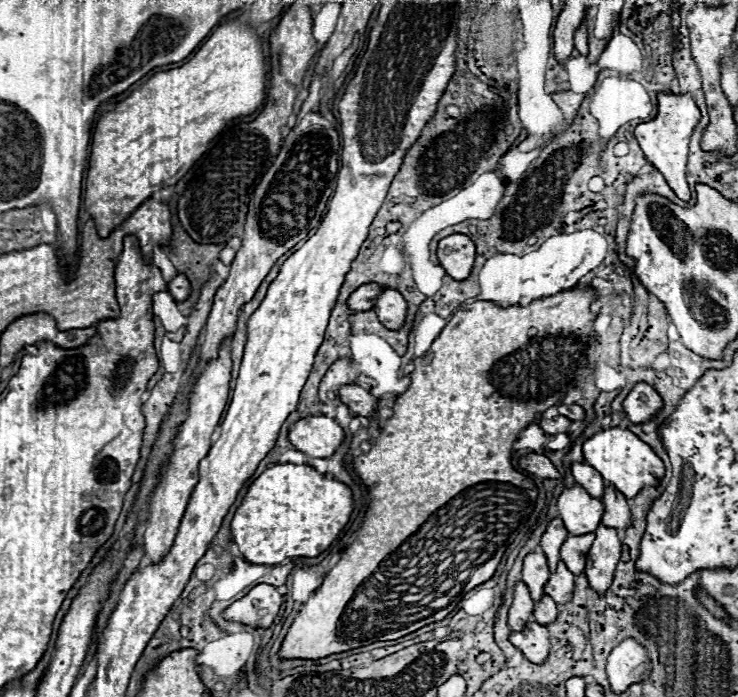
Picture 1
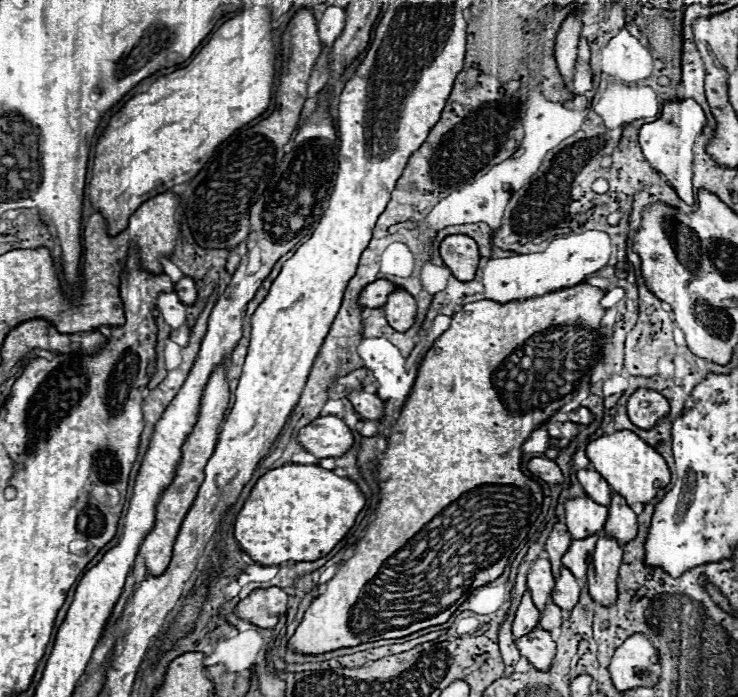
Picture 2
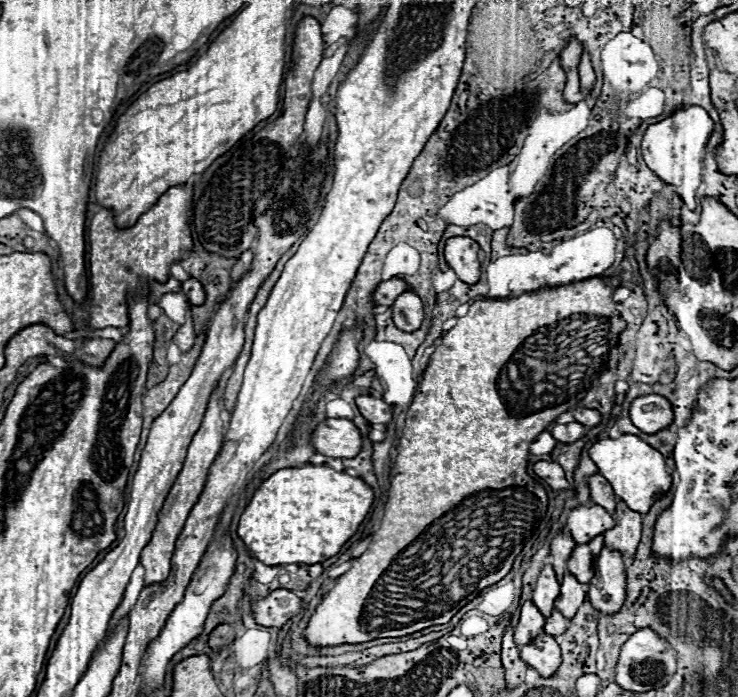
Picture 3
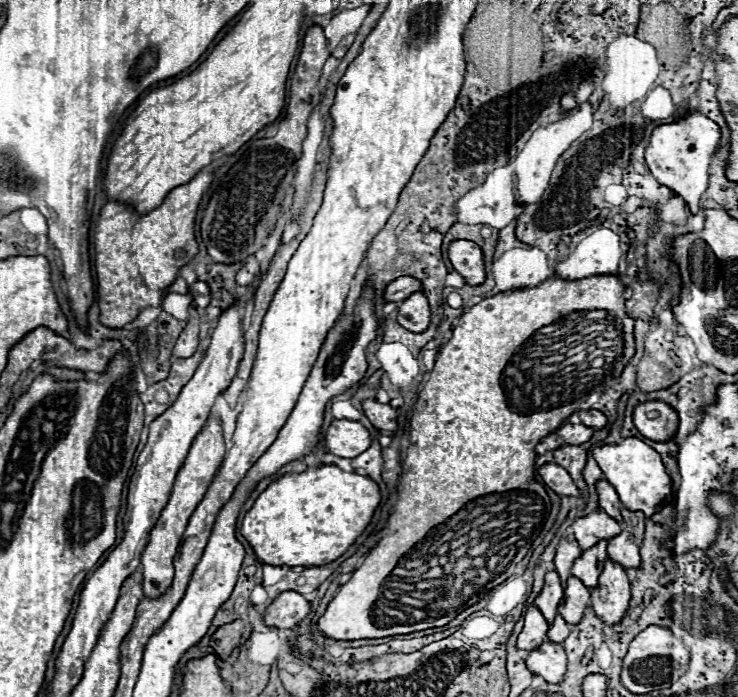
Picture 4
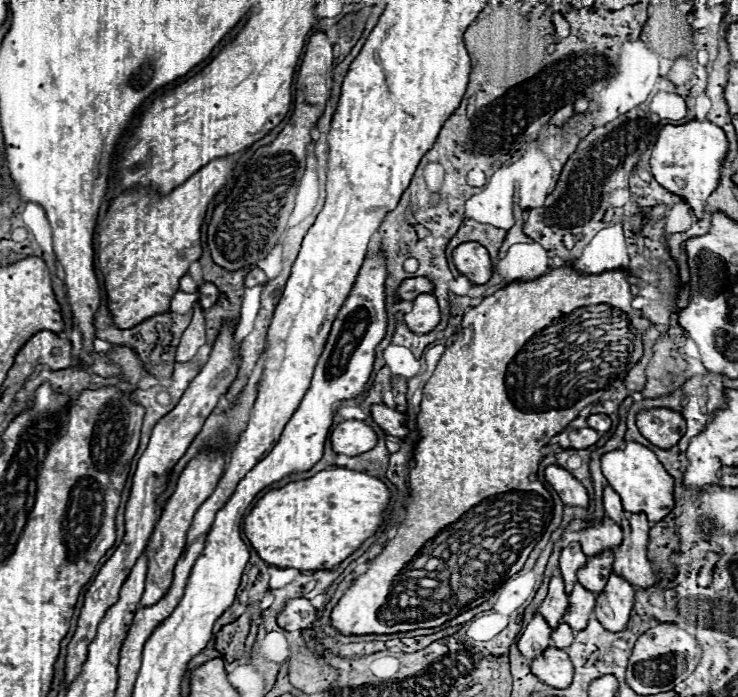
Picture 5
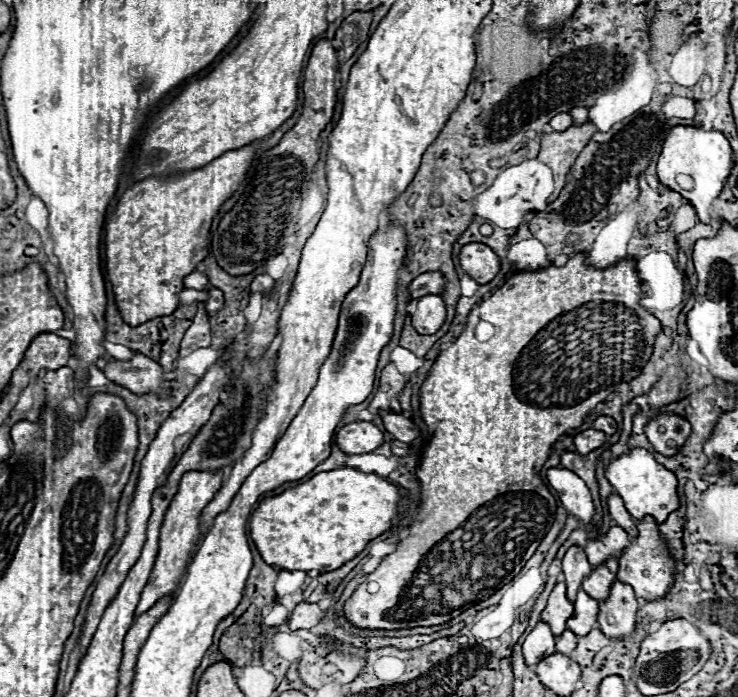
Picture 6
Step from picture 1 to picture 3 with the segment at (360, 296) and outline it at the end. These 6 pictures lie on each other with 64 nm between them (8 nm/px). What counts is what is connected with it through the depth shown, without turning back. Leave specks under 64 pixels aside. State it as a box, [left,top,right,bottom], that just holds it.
[372,278,410,306]

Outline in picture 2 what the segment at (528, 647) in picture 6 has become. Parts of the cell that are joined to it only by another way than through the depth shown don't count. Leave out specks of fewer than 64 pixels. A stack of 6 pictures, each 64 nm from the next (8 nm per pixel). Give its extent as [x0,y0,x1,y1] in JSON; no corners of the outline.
[512,590,538,638]

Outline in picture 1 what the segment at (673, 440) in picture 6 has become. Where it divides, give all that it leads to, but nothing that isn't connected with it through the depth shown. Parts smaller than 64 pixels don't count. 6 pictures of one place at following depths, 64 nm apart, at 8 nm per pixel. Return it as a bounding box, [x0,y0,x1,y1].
[622,382,662,424]

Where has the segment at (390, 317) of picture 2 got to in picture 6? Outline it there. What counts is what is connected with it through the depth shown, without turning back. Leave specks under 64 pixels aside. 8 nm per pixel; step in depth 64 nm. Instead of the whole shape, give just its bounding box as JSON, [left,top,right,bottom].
[410,296,446,334]

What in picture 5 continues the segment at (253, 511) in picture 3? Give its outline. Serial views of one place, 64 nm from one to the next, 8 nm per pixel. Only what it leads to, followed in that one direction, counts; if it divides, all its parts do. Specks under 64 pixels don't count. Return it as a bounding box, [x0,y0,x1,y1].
[244,466,390,570]

